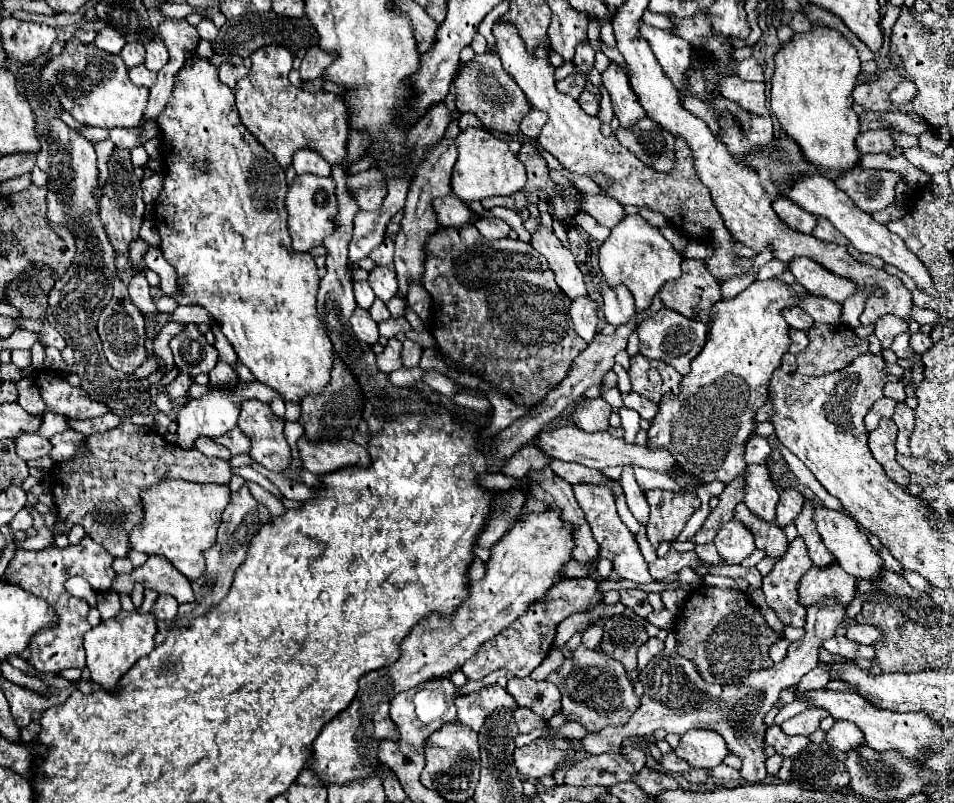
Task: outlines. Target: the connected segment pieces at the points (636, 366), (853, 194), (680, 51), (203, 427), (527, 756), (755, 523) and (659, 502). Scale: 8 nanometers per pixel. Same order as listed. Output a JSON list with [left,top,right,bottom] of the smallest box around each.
[[628,354,682,404],[836,170,900,214],[638,20,690,92],[178,380,278,448],[514,736,562,778],[732,504,788,560],[646,490,700,546]]

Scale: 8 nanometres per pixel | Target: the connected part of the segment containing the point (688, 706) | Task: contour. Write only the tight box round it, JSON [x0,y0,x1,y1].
[580,600,844,782]

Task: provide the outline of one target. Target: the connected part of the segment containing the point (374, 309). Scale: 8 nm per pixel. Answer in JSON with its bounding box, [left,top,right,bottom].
[370,300,390,322]

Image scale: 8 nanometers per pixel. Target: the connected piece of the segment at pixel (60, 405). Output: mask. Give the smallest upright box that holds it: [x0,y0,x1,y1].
[36,371,108,418]

